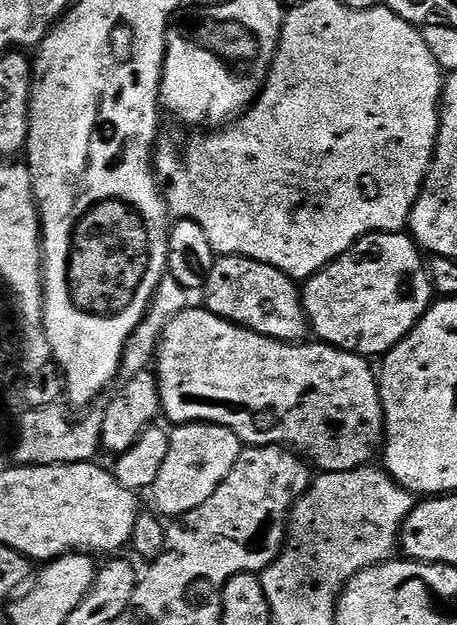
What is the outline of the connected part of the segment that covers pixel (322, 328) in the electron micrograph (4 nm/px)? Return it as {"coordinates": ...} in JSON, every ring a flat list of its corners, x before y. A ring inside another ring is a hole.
{"coordinates":[[373,232,364,234,345,254,339,254,323,270,307,279,302,286,302,301,311,333,319,341,352,354,383,356,393,350,424,317,434,301,434,291,425,255,407,233]]}

